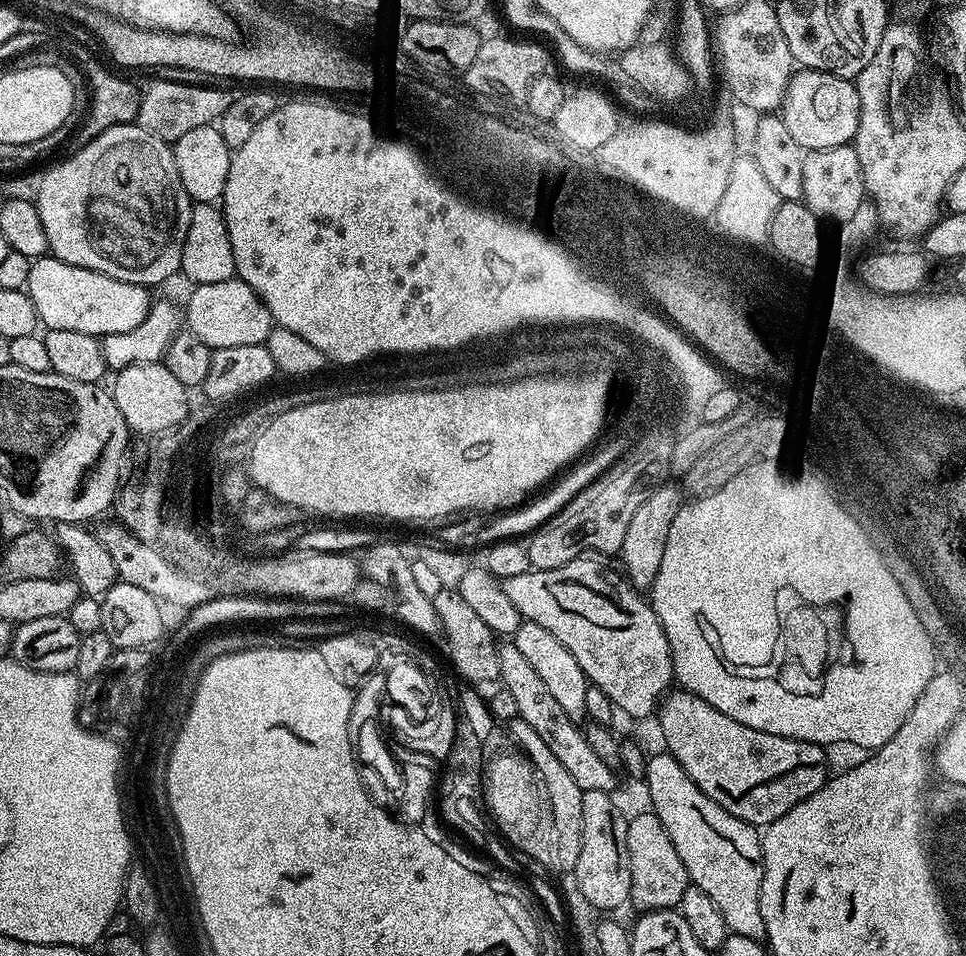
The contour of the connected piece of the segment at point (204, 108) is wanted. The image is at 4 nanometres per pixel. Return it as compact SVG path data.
M156 80L148 89L143 89L135 123L158 138L174 142L189 130L198 130L198 126L215 125L233 99L233 93L224 88L203 88L180 80Z

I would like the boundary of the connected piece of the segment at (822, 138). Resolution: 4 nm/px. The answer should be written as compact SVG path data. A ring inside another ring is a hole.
M800 68L793 71L791 86L784 96L782 118L786 122L786 130L790 130L790 138L808 152L851 145L860 122L858 90L852 80L813 68Z

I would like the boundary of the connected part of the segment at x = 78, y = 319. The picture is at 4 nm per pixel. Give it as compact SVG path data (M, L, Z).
M51 254L33 259L26 291L34 302L37 321L45 329L78 330L78 334L97 338L134 330L154 303L154 296L145 285L122 282L82 266L70 266Z

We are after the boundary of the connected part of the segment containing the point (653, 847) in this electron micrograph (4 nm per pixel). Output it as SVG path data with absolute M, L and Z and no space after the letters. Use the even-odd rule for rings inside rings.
M645 810L628 821L626 830L626 850L630 850L630 878L632 879L631 903L637 904L640 910L676 910L682 902L682 894L690 886L686 866L682 866L682 858L678 858L678 850L674 850L674 842L670 842L670 834L666 834L666 826L657 818L655 812Z

